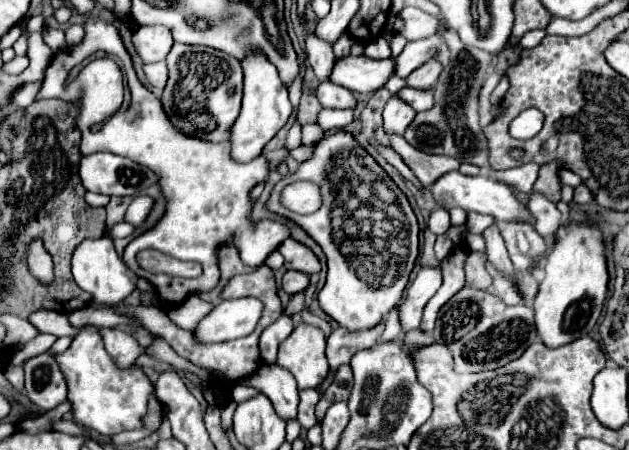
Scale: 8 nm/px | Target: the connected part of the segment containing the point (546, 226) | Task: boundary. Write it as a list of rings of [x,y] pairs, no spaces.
[[[531,192],[529,194],[529,202],[527,202],[529,210],[533,212],[533,216],[537,218],[537,224],[535,224],[535,230],[551,244],[553,238],[555,238],[555,232],[561,228],[561,212],[557,210],[557,206],[547,200],[543,194],[539,192]]]

